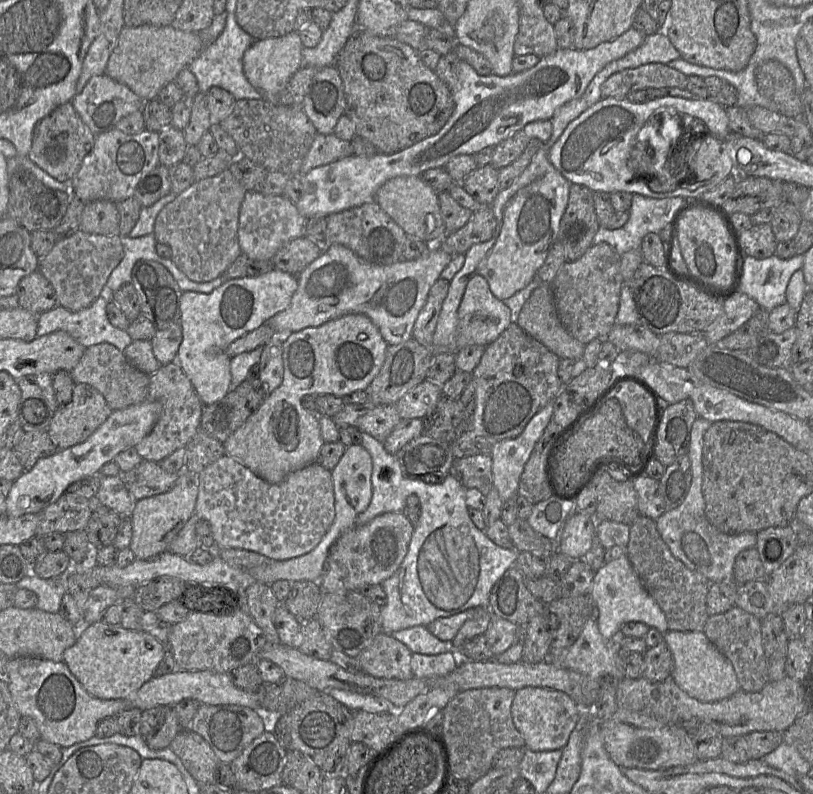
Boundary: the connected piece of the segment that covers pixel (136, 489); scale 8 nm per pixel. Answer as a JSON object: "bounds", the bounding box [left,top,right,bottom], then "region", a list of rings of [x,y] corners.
{"bounds":[120,460,178,501],"region":[[[145,460],[132,470],[120,475],[127,490],[136,501],[167,492],[178,478],[178,473],[165,471],[160,463]]]}

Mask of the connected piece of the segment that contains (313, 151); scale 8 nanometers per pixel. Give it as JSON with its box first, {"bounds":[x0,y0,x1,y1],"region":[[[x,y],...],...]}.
{"bounds":[299,133,353,175],"region":[[[318,133],[305,156],[299,175],[305,175],[313,168],[353,155],[351,141],[338,138],[334,133]]]}

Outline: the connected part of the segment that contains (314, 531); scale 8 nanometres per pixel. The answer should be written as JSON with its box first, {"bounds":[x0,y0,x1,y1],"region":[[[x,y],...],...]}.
{"bounds":[195,454,335,560],"region":[[[224,454],[198,475],[195,514],[207,521],[219,548],[245,549],[272,560],[287,560],[312,551],[331,527],[335,518],[331,471],[317,461],[296,470],[278,484],[270,484],[255,475],[238,460]]]}

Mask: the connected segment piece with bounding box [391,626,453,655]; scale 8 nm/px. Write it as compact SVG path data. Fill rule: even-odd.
M426 626L406 628L392 633L391 636L406 645L412 653L437 655L453 650L452 642L439 640Z

